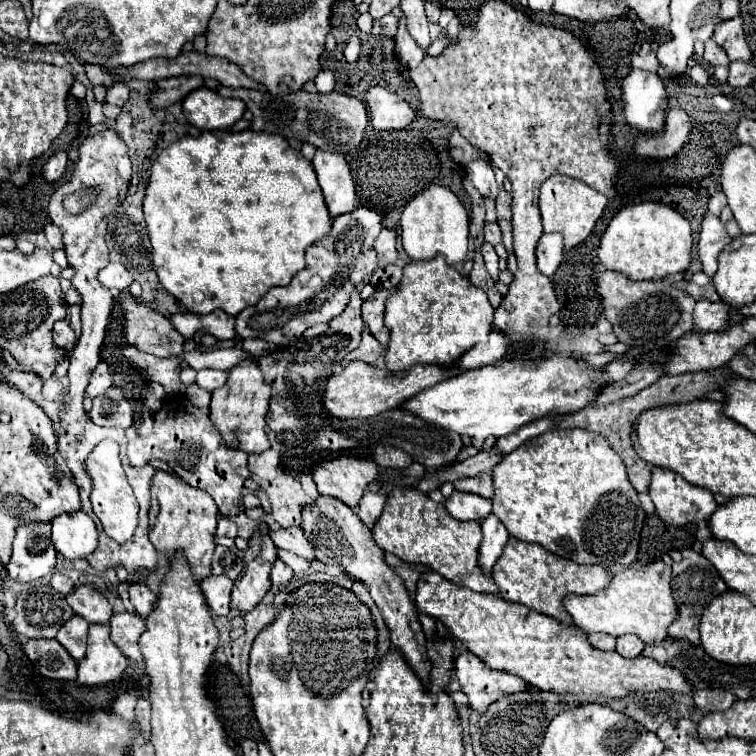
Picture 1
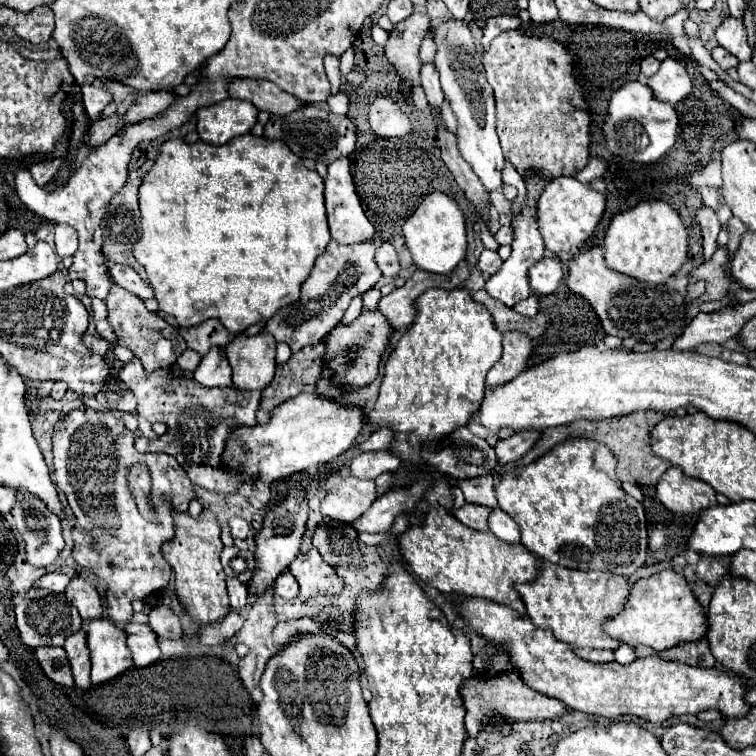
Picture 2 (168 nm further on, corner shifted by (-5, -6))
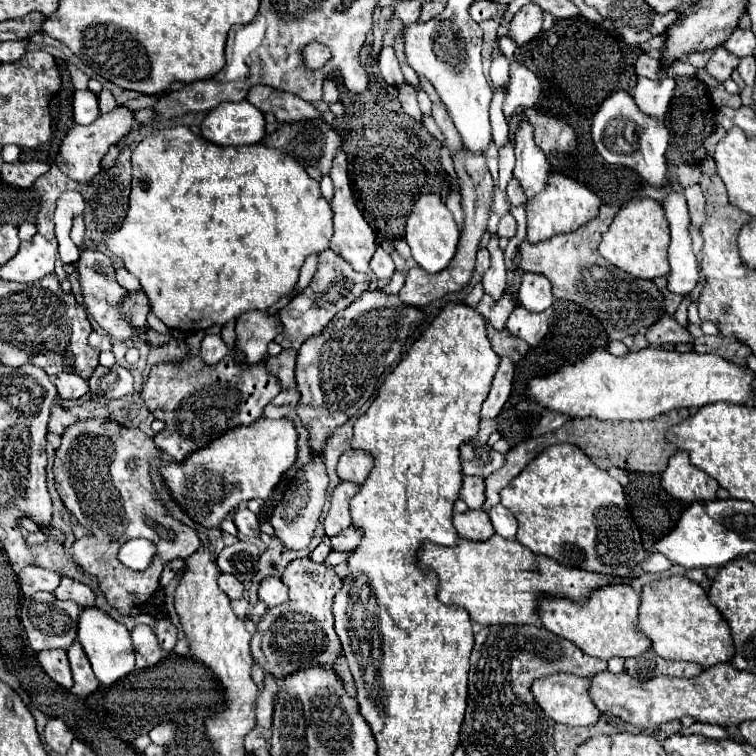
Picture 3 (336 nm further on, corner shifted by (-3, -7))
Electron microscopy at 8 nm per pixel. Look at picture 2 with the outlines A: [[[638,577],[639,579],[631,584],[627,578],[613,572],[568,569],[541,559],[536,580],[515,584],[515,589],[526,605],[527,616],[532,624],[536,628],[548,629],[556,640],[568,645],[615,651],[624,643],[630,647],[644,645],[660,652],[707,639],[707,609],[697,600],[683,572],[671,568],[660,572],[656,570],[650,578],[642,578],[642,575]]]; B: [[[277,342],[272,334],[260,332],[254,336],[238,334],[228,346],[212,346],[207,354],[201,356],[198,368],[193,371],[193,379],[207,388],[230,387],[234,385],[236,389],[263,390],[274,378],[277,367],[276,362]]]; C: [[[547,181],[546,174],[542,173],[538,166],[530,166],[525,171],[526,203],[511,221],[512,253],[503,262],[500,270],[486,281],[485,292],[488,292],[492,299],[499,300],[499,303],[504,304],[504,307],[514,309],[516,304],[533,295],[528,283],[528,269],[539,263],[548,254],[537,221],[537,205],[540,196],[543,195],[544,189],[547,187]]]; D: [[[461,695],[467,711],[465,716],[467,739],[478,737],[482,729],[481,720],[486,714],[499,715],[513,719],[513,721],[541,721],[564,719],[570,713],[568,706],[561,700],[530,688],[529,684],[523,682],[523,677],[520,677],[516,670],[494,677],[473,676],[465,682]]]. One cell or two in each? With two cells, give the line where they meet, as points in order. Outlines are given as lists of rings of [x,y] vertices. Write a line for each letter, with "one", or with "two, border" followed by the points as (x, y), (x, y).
A: two, border (632, 584), (623, 609), (602, 626), (610, 636), (622, 643)
B: two, border (225, 347), (224, 353), (231, 368), (231, 381), (233, 384)
C: one
D: one

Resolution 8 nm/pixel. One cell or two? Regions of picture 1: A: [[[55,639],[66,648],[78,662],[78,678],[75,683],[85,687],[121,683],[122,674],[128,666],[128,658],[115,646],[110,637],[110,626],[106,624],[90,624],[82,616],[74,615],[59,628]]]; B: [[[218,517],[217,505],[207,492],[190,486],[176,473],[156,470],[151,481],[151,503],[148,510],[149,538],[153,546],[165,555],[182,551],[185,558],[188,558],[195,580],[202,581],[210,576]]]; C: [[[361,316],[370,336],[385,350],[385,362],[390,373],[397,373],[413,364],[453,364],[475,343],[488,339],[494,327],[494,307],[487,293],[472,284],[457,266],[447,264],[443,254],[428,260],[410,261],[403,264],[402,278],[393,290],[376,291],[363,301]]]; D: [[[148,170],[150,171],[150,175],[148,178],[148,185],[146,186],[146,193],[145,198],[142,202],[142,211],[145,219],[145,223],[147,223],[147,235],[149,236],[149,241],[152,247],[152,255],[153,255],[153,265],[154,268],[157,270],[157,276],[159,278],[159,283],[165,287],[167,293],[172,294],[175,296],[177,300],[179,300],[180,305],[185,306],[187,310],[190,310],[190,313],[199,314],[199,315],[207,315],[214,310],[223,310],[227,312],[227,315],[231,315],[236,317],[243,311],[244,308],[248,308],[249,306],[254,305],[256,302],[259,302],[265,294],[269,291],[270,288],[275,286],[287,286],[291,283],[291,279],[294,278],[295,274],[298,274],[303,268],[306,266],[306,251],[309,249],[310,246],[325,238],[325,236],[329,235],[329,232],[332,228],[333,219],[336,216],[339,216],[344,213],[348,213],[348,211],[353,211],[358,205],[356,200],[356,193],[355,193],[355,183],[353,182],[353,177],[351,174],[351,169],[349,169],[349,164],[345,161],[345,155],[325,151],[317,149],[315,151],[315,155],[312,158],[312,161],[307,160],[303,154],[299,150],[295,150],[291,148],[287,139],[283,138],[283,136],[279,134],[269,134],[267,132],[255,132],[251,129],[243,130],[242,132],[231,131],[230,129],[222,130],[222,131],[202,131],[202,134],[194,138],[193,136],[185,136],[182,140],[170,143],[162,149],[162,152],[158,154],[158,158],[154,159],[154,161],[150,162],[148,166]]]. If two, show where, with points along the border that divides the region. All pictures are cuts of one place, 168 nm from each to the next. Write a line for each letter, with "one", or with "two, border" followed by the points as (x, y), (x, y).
A: two, border (90, 625), (87, 628), (85, 653), (79, 662)
B: one
C: two, border (393, 290), (386, 297), (383, 304), (383, 323), (388, 334), (385, 349)
D: two, border (312, 161), (311, 164), (316, 174), (318, 185), (326, 203), (328, 214), (332, 219)

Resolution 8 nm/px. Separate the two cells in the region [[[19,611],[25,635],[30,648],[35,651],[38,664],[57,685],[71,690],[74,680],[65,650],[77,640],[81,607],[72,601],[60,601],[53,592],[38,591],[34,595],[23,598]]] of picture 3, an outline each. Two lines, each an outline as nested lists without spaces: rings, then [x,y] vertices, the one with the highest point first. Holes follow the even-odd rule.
[[[38,591],[34,595],[23,598],[19,611],[25,635],[35,654],[50,649],[66,650],[77,640],[79,612],[81,611],[77,603],[60,601],[53,592]]]
[[[59,648],[40,651],[36,654],[36,660],[52,681],[55,681],[63,689],[71,690],[74,680],[67,651]]]

